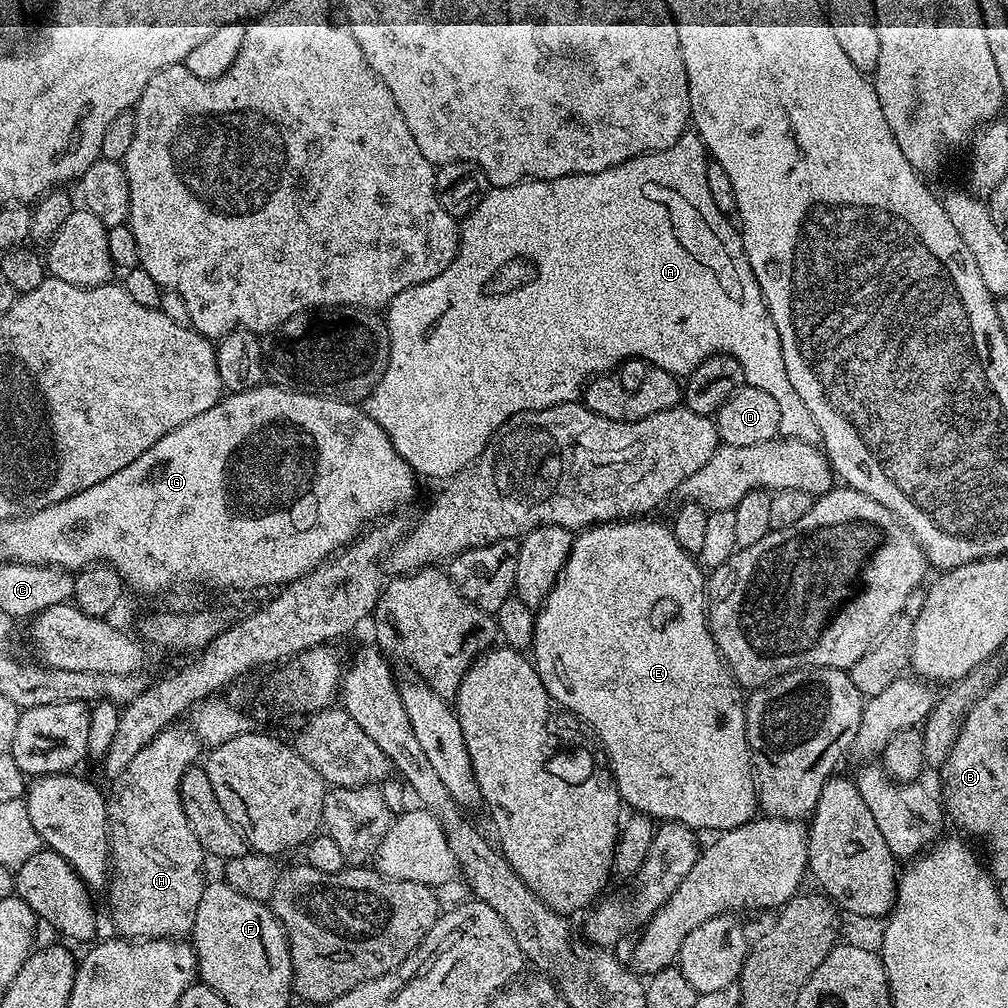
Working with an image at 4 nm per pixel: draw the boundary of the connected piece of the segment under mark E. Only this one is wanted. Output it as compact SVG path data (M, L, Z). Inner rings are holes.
M652 518L614 520L611 524L594 524L585 528L572 541L572 549L550 590L536 612L534 638L530 649L530 659L536 665L536 672L542 678L546 690L553 700L563 708L580 717L602 745L607 767L612 769L612 779L620 792L620 799L637 813L652 817L656 822L685 824L693 830L709 828L712 834L728 832L753 819L758 812L758 793L754 765L750 759L750 749L746 738L746 718L744 717L745 693L742 691L720 648L714 642L708 628L706 611L706 576L691 552L682 550L667 523L659 524Z

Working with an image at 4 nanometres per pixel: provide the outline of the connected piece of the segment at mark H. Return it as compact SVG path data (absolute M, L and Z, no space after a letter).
M180 726L163 728L149 744L142 746L142 750L138 750L138 754L134 754L130 764L111 781L112 793L109 791L106 796L108 801L108 850L110 853L110 879L106 885L108 912L112 915L113 926L120 931L117 933L124 938L134 940L166 940L169 938L187 937L194 926L194 914L198 914L198 902L202 902L202 890L206 883L206 877L204 877L206 853L204 847L198 842L198 838L194 838L194 830L190 830L190 822L186 822L186 813L182 811L182 798L180 797L180 779L185 770L193 767L201 759L200 748L202 749L202 741L191 727L176 727Z

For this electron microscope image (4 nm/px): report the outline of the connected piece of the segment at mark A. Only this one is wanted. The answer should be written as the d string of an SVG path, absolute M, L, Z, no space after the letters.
M694 130L684 132L678 138L678 142L674 142L674 146L670 146L666 150L658 150L657 152L648 152L645 156L635 156L633 160L622 162L618 166L610 166L601 172L594 174L574 174L573 176L563 176L562 178L554 178L553 180L524 180L521 184L514 186L506 186L505 188L492 188L486 194L486 198L482 198L482 202L478 202L478 206L474 206L471 214L463 217L460 229L460 245L456 251L454 262L450 262L450 266L446 266L446 270L442 270L442 274L438 274L438 278L430 278L430 282L422 282L418 286L410 286L406 290L402 290L402 294L395 296L386 309L386 323L388 325L388 337L390 338L390 358L386 370L382 374L382 378L378 382L378 386L366 401L366 411L370 418L374 418L374 422L378 422L378 426L382 426L382 430L386 430L386 434L390 438L390 442L394 446L397 454L410 465L412 471L417 477L433 476L439 482L447 481L449 478L456 476L458 470L462 470L466 465L473 464L482 454L484 447L492 441L492 435L501 428L502 425L511 417L516 416L520 412L533 412L534 410L546 410L550 406L558 406L559 404L571 404L579 401L582 396L582 389L593 376L597 374L608 374L613 371L612 367L615 364L620 364L623 360L628 360L631 356L637 356L640 360L649 360L647 363L653 368L661 368L667 372L672 372L677 378L687 377L688 373L694 371L706 358L710 358L714 354L721 352L727 356L738 358L738 366L742 366L742 374L747 387L757 388L758 390L766 390L766 394L770 394L774 398L774 402L778 402L778 412L780 414L780 436L785 440L801 440L807 444L819 445L821 443L820 431L814 421L810 410L806 410L806 402L802 402L802 398L798 398L798 390L794 390L794 386L790 386L790 378L786 378L786 362L782 362L782 346L778 338L778 330L774 326L774 318L768 313L768 307L764 301L762 290L758 286L758 282L754 278L754 270L750 270L750 262L746 258L746 250L744 244L740 240L740 233L737 225L732 224L729 217L722 210L718 210L718 206L714 206L714 197L710 195L710 186L706 186L706 170L710 163L710 157L705 149L700 135Z

